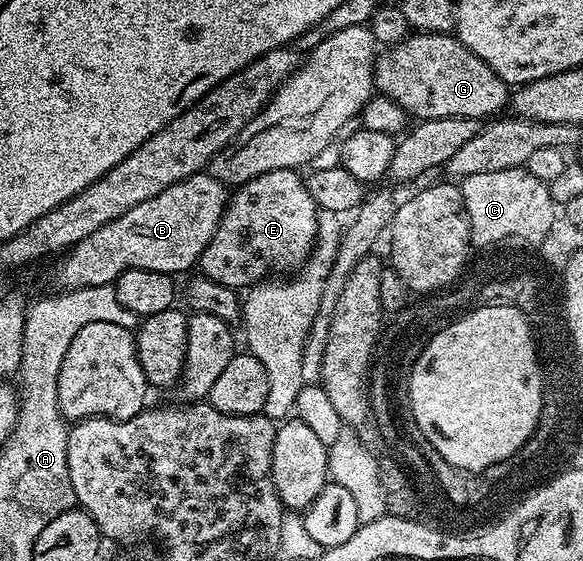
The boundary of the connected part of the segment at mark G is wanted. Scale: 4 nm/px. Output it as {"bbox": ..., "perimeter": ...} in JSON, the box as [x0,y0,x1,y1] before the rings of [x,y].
{"bbox":[374,32,508,120],"perimeter":[[[414,32],[400,44],[383,49],[374,63],[374,89],[377,93],[391,98],[396,104],[400,104],[400,108],[404,108],[407,115],[418,120],[423,118],[486,120],[497,115],[499,113],[497,110],[501,106],[505,107],[508,102],[506,82],[500,80],[500,76],[496,76],[496,72],[492,72],[492,68],[488,68],[488,64],[480,60],[480,56],[464,48],[464,44],[459,42],[453,33],[419,34]]]}

